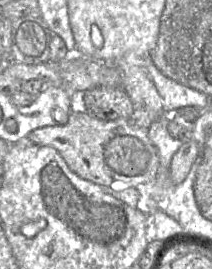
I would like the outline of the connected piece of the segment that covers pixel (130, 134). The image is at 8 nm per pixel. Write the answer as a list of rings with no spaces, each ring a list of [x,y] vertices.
[[[79,101],[63,126],[47,126],[32,131],[28,141],[56,149],[69,169],[80,178],[114,191],[143,186],[152,181],[160,160],[147,129],[130,125],[128,120],[100,120],[83,110]]]

